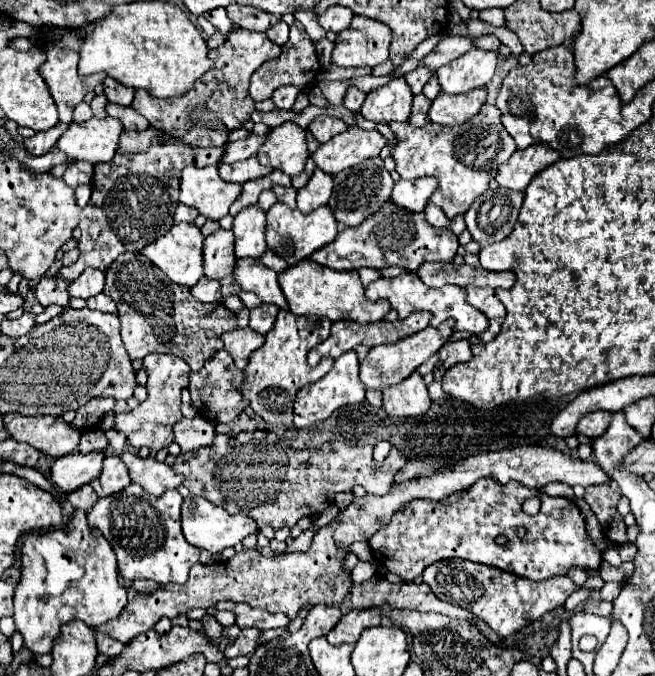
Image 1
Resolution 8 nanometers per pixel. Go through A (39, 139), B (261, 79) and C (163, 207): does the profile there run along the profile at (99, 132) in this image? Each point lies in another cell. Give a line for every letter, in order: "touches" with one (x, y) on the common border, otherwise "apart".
A: touches (61, 135)
B: apart
C: touches (114, 153)

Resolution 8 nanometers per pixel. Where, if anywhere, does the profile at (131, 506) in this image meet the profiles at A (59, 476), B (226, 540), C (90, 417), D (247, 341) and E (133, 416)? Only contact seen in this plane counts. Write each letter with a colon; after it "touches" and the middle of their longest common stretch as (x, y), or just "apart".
A: apart
B: touches (182, 531)
C: apart
D: apart
E: apart

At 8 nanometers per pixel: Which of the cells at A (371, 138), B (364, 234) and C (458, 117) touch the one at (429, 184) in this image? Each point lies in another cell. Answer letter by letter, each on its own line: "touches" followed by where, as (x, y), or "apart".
A: apart
B: touches (405, 207)
C: apart

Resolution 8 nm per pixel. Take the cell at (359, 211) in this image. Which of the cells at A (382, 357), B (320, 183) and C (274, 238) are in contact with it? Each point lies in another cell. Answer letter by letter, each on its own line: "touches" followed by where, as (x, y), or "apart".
A: apart
B: touches (331, 190)
C: touches (333, 214)

